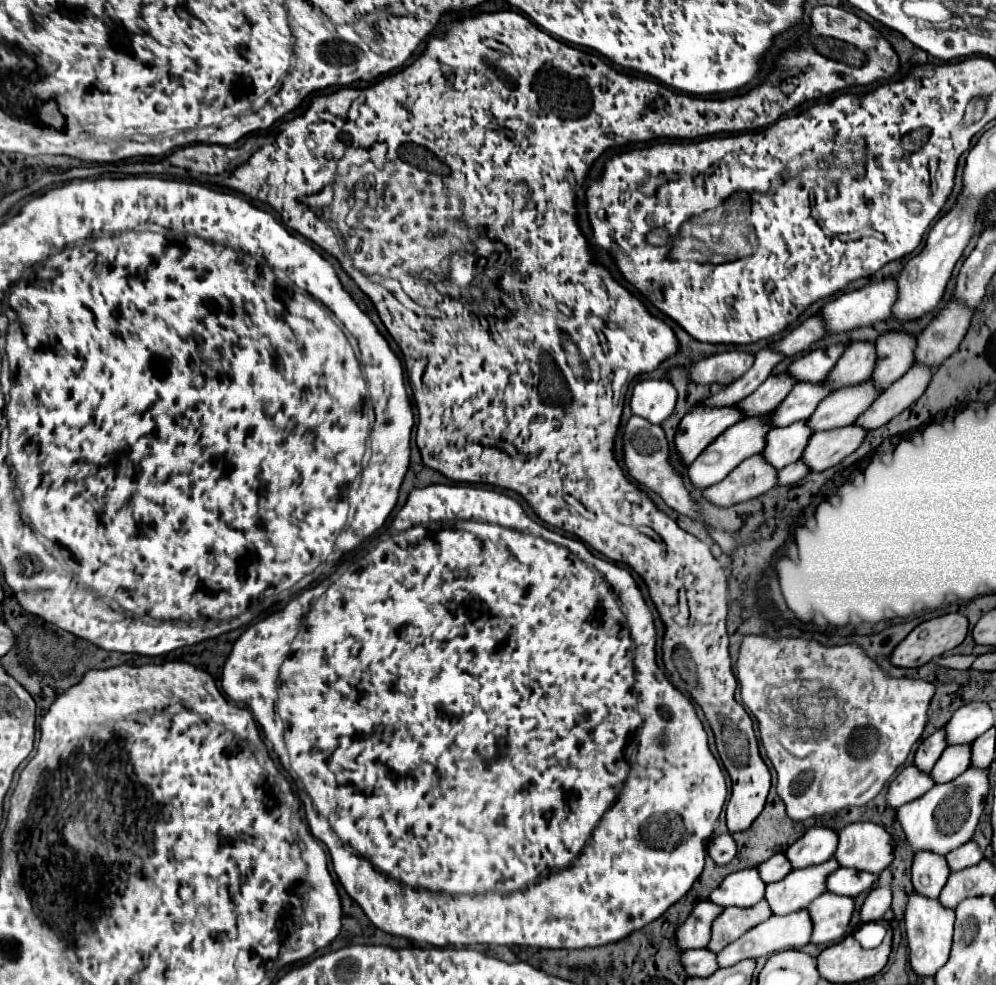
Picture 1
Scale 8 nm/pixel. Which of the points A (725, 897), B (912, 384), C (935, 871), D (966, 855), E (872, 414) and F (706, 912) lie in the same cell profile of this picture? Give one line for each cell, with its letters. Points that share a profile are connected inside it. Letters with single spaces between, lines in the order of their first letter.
A
B E
C
D
F

